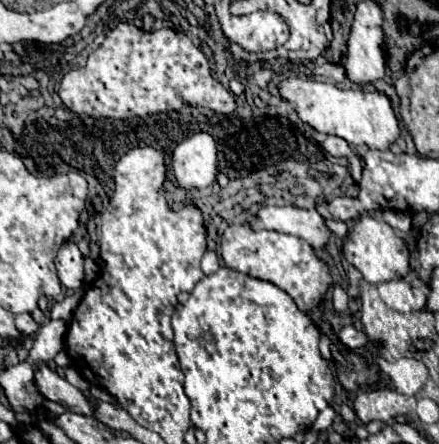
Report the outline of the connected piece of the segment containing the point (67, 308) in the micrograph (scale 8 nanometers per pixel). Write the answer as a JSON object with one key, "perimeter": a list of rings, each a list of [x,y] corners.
{"perimeter":[[[65,297],[63,301],[55,303],[51,307],[51,319],[65,319],[65,321],[69,321],[73,317],[73,311],[75,311],[77,303],[79,303],[79,297]]]}

